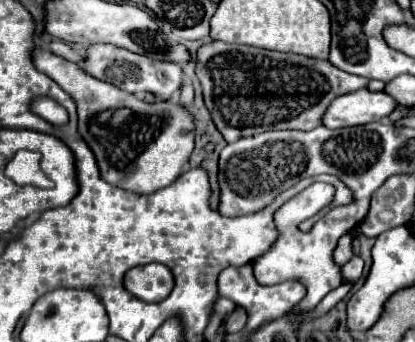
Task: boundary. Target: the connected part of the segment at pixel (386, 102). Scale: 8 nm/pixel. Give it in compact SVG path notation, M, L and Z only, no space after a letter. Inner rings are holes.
M358 89L336 97L322 117L322 125L328 129L342 129L354 125L366 125L388 117L398 103L386 93L372 93L368 89Z

